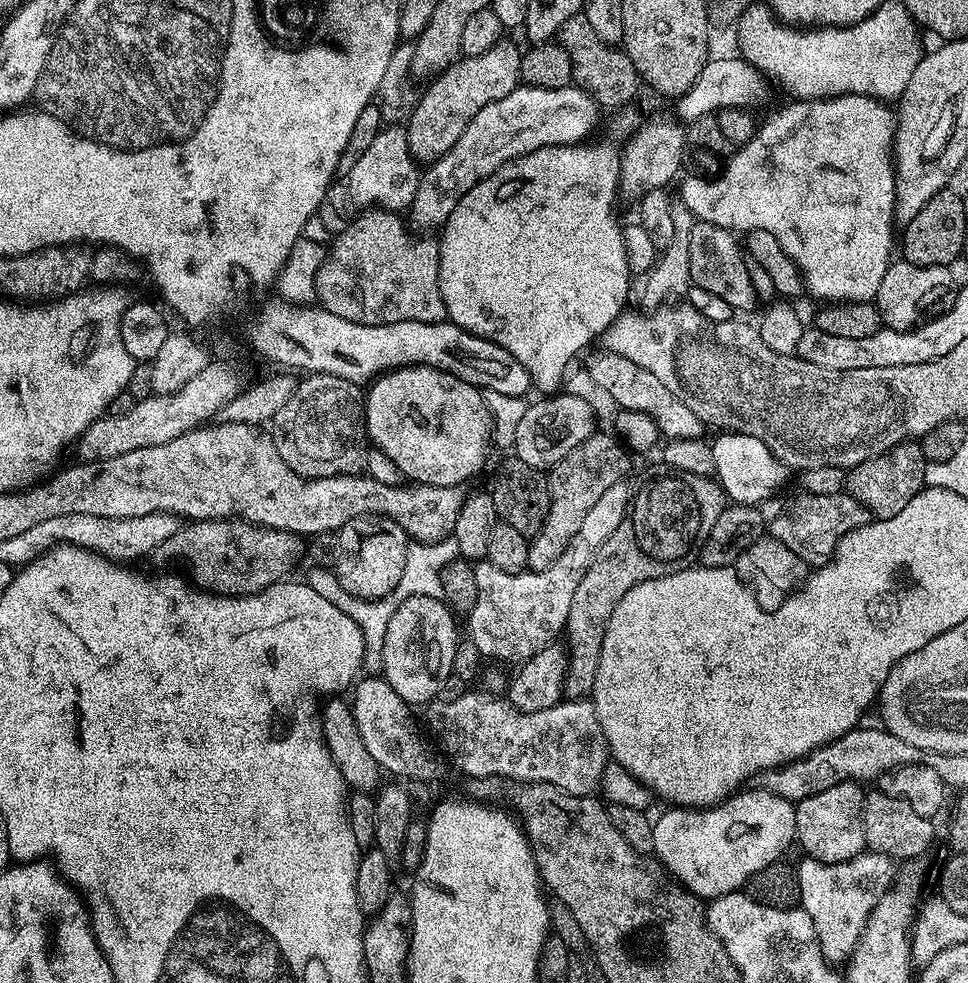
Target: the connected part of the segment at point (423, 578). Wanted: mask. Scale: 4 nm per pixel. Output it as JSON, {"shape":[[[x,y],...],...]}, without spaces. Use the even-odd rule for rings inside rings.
{"shape":[[[452,535],[440,540],[437,544],[409,543],[406,550],[406,566],[402,569],[402,578],[398,578],[398,586],[390,594],[383,596],[381,600],[363,600],[350,590],[342,590],[342,582],[338,582],[335,571],[326,568],[307,569],[306,583],[313,588],[326,602],[338,606],[342,614],[350,614],[358,630],[361,631],[361,640],[364,643],[364,656],[362,668],[365,673],[379,673],[384,666],[384,643],[386,642],[386,626],[390,626],[390,618],[394,610],[406,598],[411,596],[439,596],[442,597],[442,570],[450,562],[454,562],[460,556],[458,542]]]}

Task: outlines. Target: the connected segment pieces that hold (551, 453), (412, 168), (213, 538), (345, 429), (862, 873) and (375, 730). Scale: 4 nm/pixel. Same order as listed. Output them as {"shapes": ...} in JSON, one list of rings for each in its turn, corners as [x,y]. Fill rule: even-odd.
{"shapes":[[[[548,394],[545,400],[540,400],[535,404],[535,402],[529,403],[528,409],[526,410],[526,414],[522,414],[522,423],[518,425],[518,438],[516,439],[514,445],[514,456],[515,459],[521,460],[522,462],[526,462],[526,466],[534,466],[535,468],[539,468],[541,470],[551,470],[553,466],[555,466],[559,460],[562,458],[566,458],[566,454],[570,454],[570,450],[574,450],[578,447],[582,442],[586,442],[586,438],[590,438],[593,434],[594,429],[597,427],[596,424],[596,416],[592,413],[592,408],[587,404],[586,401],[583,400],[580,396],[552,396],[556,394]]],[[[384,126],[374,142],[370,142],[370,147],[362,150],[362,158],[354,162],[354,170],[350,170],[346,183],[350,198],[354,198],[354,202],[361,209],[383,209],[400,214],[411,205],[421,175],[421,169],[408,149],[405,129],[400,126]]],[[[241,518],[193,520],[180,528],[158,549],[164,560],[181,560],[192,567],[192,577],[202,588],[224,594],[261,592],[291,577],[296,563],[306,556],[305,537]]],[[[314,372],[305,375],[303,379],[297,383],[294,394],[290,394],[290,398],[286,398],[282,410],[275,412],[270,421],[270,431],[276,445],[280,447],[282,458],[286,458],[288,465],[295,469],[299,469],[300,464],[304,463],[317,464],[320,467],[317,469],[326,476],[351,473],[353,471],[352,452],[358,451],[363,444],[366,444],[365,393],[362,390],[352,390],[352,387],[357,384],[356,380],[350,380],[350,386],[348,386],[346,378],[334,374]],[[352,392],[360,392],[356,395],[356,400],[354,400]]],[[[861,854],[852,860],[837,864],[823,864],[817,860],[801,859],[796,873],[800,887],[799,907],[814,922],[816,936],[820,939],[820,948],[829,961],[843,961],[851,955],[852,947],[872,912],[872,871],[882,864],[881,857],[875,854]]],[[[377,679],[377,684],[357,683],[354,688],[356,697],[351,697],[352,713],[374,760],[385,773],[393,772],[393,777],[409,776],[412,780],[436,780],[444,772],[444,764],[432,753],[430,745],[424,741],[416,720],[412,717],[413,709],[388,685],[387,680]]]]}

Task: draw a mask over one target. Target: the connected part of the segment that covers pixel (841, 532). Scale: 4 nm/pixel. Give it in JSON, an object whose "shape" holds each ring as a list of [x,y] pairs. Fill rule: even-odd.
{"shape":[[[847,491],[838,494],[799,494],[770,520],[770,535],[778,538],[805,565],[819,566],[832,559],[838,542],[850,530],[869,523],[870,514]]]}

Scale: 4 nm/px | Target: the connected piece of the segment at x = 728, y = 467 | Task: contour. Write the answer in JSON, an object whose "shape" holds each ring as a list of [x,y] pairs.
{"shape":[[[725,431],[717,440],[711,441],[714,450],[714,464],[716,466],[715,479],[724,490],[724,495],[731,503],[734,504],[750,504],[753,506],[763,505],[763,500],[768,500],[790,476],[790,470],[778,458],[774,458],[774,454],[766,446],[766,442],[758,442],[758,438],[754,438],[750,434],[742,434],[741,432]]]}

